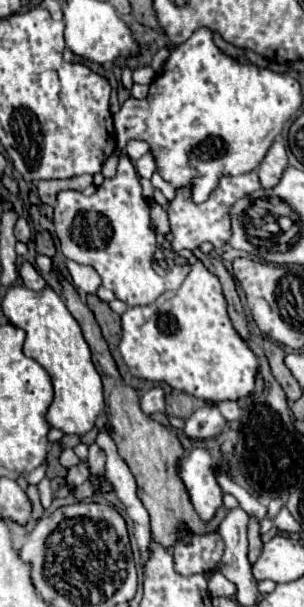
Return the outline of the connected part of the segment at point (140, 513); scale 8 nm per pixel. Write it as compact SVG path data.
M104 426L96 436L96 444L106 452L106 478L114 486L114 492L116 492L118 500L126 506L128 516L134 520L134 536L136 536L136 544L140 548L142 564L144 564L150 558L150 540L152 540L152 536L150 536L148 512L146 512L146 508L142 506L142 502L136 494L136 480L134 480L130 468L118 456L116 444L110 438L110 432L104 430Z

